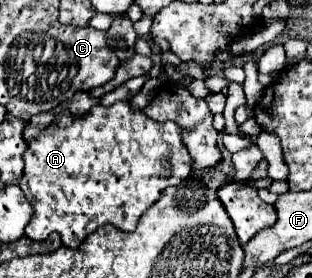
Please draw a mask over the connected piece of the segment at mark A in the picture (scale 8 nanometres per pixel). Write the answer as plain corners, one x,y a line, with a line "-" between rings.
128,102
110,108
96,104
78,118
64,112
24,152
26,166
18,186
34,208
26,236
42,242
50,232
58,232
62,244
76,250
88,234
106,224
134,232
138,218
160,194
192,172
192,158
180,134
176,122
154,122
144,112
132,112

